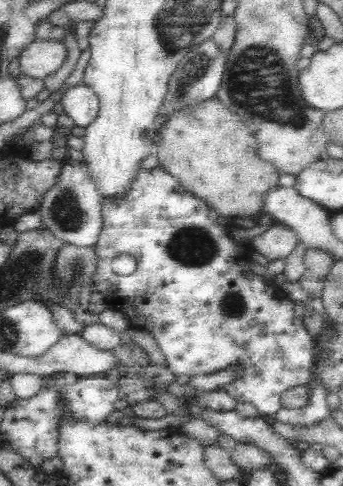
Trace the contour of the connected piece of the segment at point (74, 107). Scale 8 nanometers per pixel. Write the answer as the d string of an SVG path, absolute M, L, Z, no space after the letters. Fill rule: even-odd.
M77 85L66 90L61 97L64 112L72 118L75 126L85 128L95 120L100 109L97 93L89 86Z

